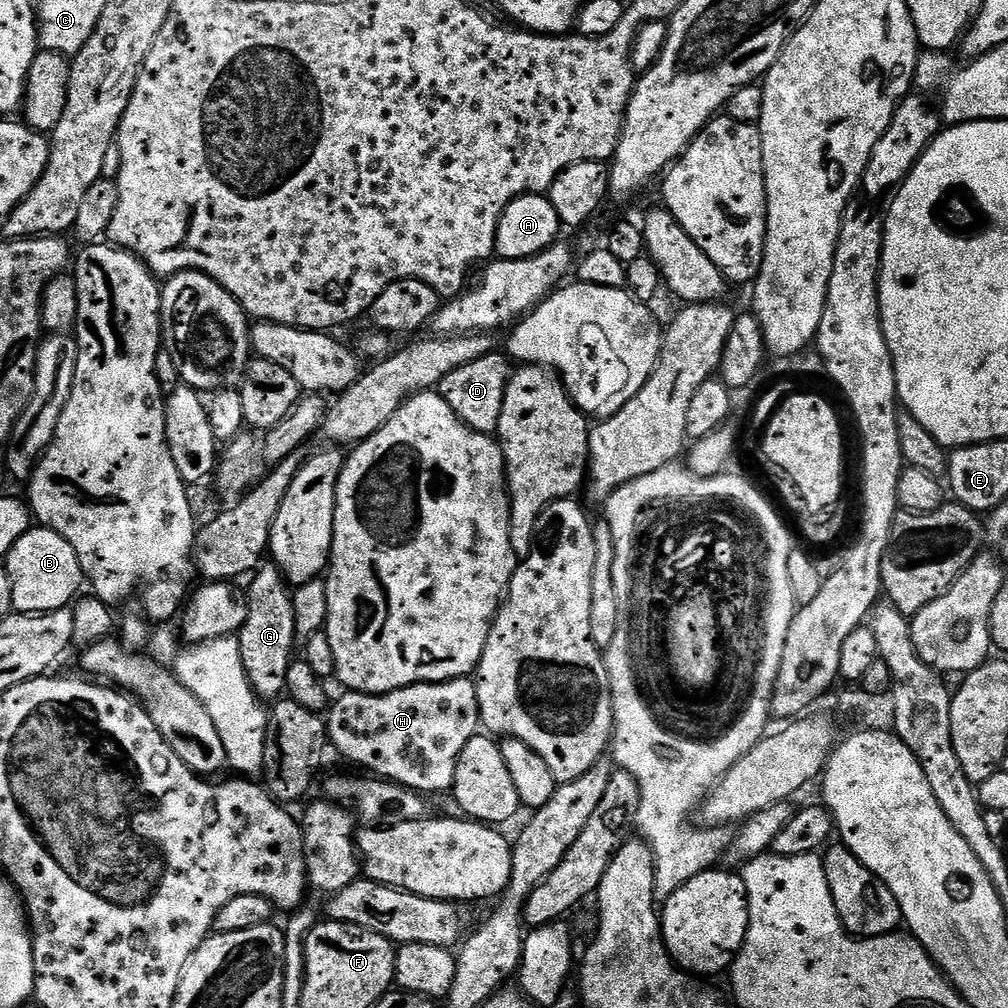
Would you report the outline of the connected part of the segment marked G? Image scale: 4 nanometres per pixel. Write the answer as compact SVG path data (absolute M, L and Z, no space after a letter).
M272 562L261 563L260 567L251 573L248 582L248 617L238 633L243 669L246 670L247 680L257 696L264 700L274 700L285 691L287 672L294 660L292 651L298 643L292 592L283 572Z

